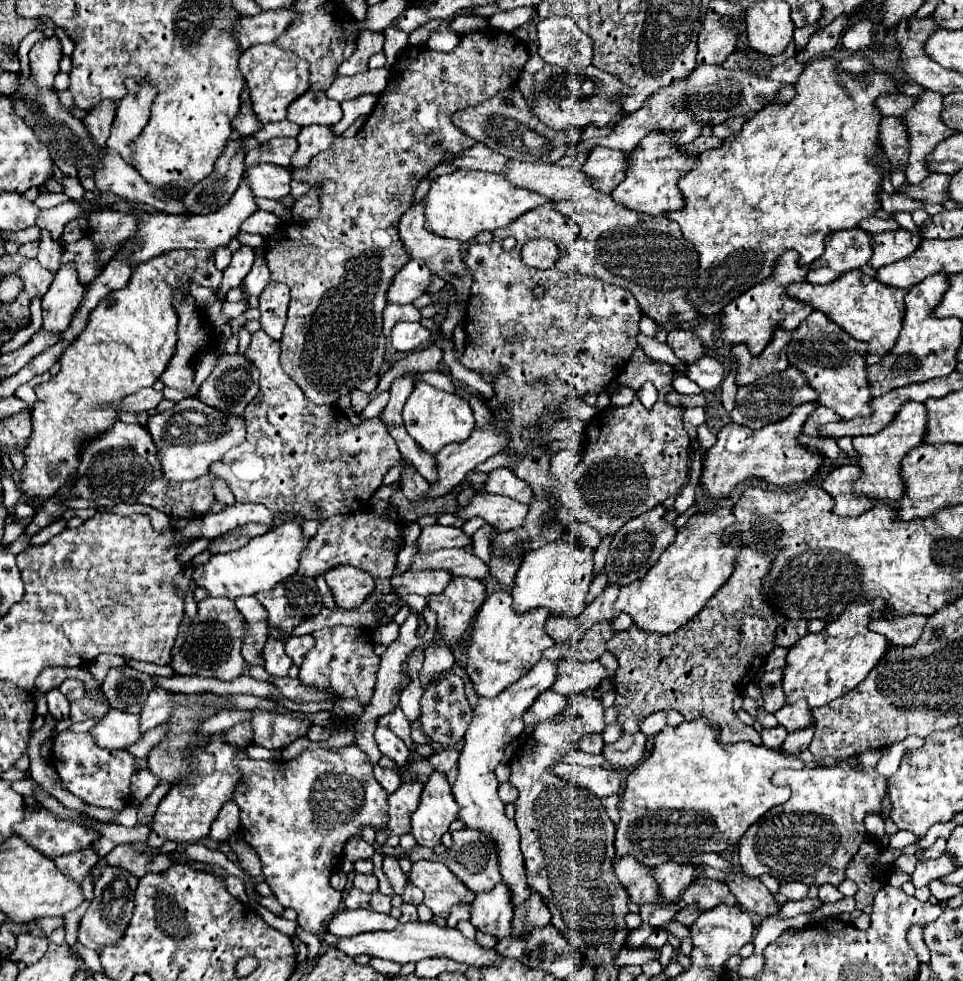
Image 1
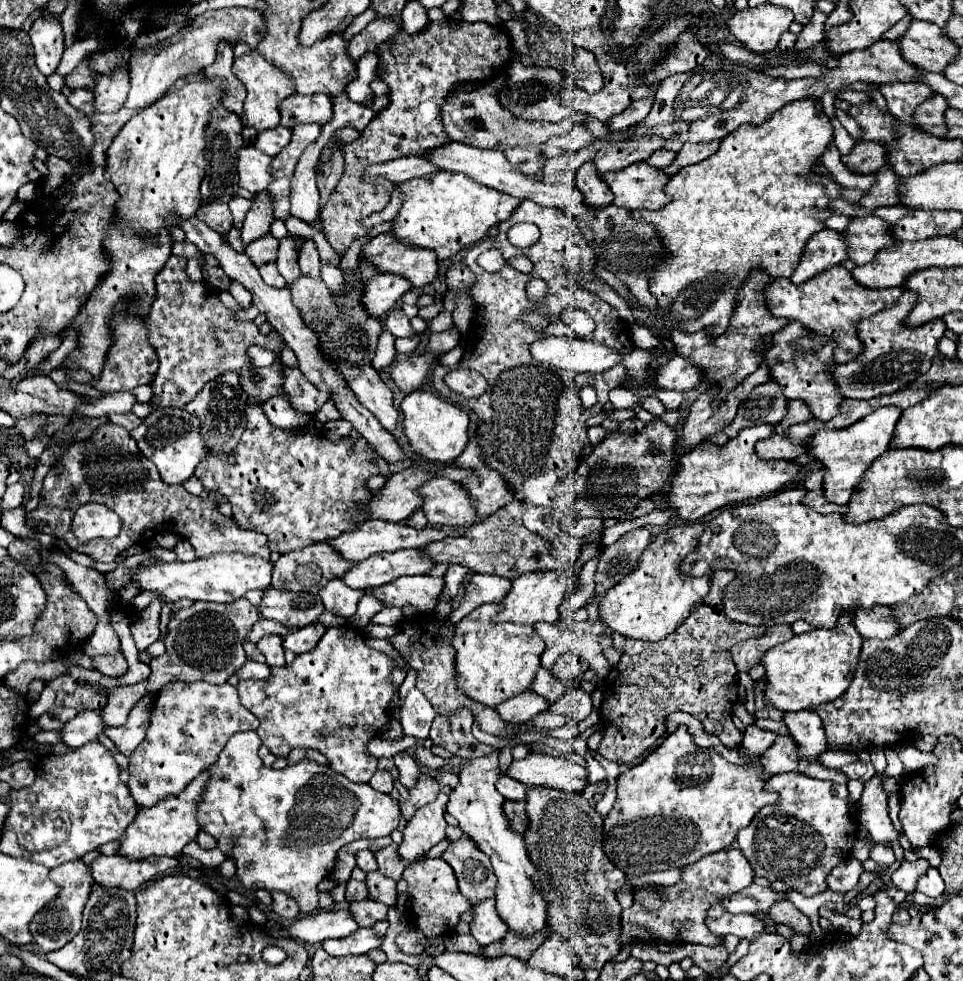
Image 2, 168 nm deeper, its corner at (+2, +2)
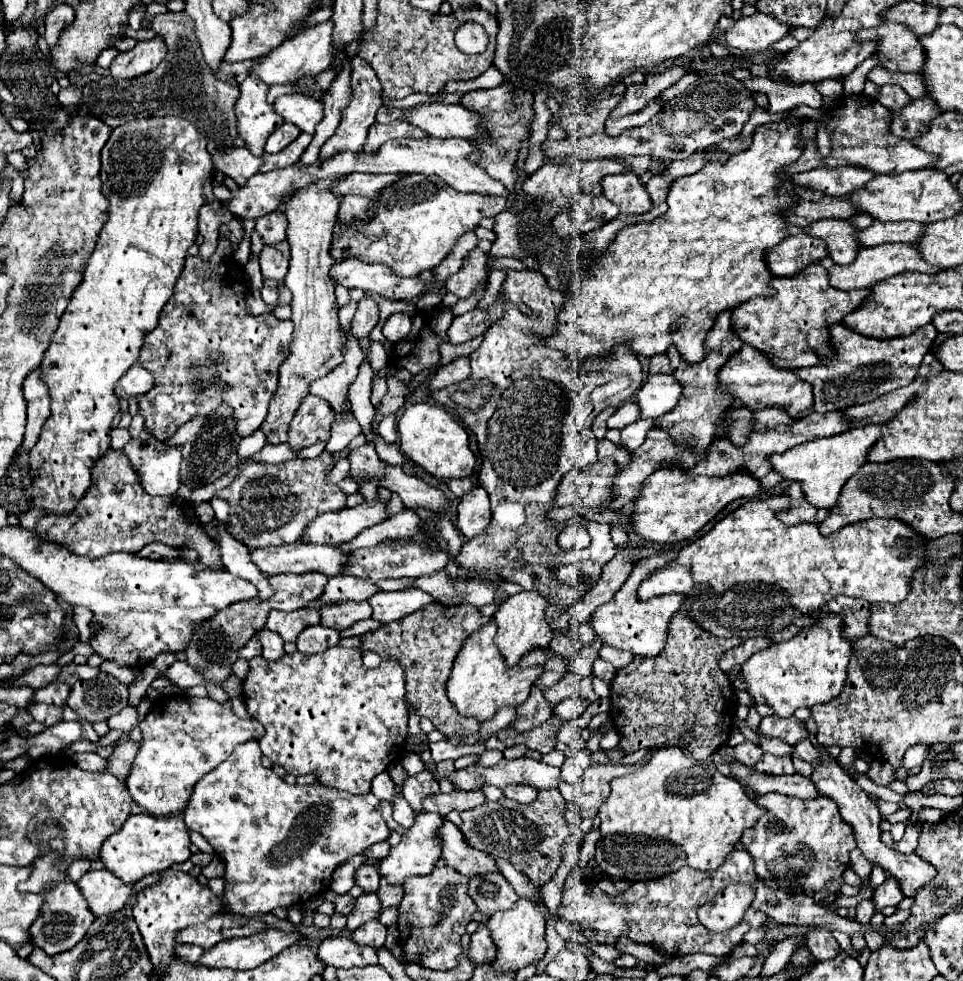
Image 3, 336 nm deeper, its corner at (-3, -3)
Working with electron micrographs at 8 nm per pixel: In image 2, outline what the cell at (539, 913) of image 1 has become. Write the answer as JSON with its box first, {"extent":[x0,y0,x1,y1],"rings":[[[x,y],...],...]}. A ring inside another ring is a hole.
{"extent":[482,931,544,961],"rings":[[[544,931],[532,935],[530,939],[520,939],[518,935],[514,933],[506,933],[504,939],[488,945],[482,949],[482,955],[484,957],[502,957],[502,955],[510,955],[510,957],[516,957],[516,959],[522,959],[522,961],[528,961],[532,951],[536,951],[536,947],[540,947],[540,943],[544,941]]]}

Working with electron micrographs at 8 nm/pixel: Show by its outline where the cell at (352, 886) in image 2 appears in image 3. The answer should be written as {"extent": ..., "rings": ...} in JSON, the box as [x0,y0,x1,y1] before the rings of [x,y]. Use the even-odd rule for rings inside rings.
{"extent":[325,890,355,914],"rings":[[[327,890],[325,892],[325,900],[331,900],[335,904],[335,912],[339,914],[349,914],[355,906],[355,900],[349,896],[349,894],[335,894],[333,890]]]}

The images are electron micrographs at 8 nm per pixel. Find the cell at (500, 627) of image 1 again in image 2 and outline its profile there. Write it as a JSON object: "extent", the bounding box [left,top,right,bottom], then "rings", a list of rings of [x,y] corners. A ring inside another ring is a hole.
{"extent":[452,603,544,707],"rings":[[[500,603],[480,605],[470,615],[466,615],[460,623],[454,625],[454,637],[452,645],[456,649],[456,683],[462,693],[478,703],[484,703],[488,707],[496,707],[502,701],[510,699],[512,695],[518,695],[526,691],[540,669],[540,655],[544,653],[544,643],[540,641],[540,635],[536,635],[532,625],[514,625],[514,623],[492,623],[492,615],[496,615],[500,609]]]}

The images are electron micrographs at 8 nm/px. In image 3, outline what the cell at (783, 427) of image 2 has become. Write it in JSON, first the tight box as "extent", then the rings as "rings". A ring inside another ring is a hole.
{"extent":[755,408,795,430],"rings":[[[765,408],[765,410],[755,414],[755,428],[757,430],[773,430],[781,424],[795,424],[795,420],[783,408],[779,408],[779,410]]]}

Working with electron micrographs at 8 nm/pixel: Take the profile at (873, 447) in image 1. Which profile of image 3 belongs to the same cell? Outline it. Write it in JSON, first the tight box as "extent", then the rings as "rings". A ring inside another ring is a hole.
{"extent":[769,424,883,510],"rings":[[[865,424],[837,436],[815,438],[783,454],[773,454],[769,462],[779,474],[783,474],[783,478],[799,480],[803,484],[803,492],[805,492],[805,498],[809,498],[809,504],[813,504],[815,508],[831,510],[837,504],[845,482],[855,472],[859,472],[859,468],[867,462],[869,452],[873,450],[875,442],[881,438],[881,428],[883,428],[881,424]]]}

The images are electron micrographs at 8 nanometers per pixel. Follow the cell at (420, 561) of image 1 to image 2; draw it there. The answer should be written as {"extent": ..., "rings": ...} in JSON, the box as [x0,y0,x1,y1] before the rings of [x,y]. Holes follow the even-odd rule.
{"extent":[340,549,434,589],"rings":[[[404,549],[394,553],[376,553],[368,559],[354,563],[340,579],[352,589],[374,589],[386,585],[402,575],[422,575],[434,563],[420,549]]]}

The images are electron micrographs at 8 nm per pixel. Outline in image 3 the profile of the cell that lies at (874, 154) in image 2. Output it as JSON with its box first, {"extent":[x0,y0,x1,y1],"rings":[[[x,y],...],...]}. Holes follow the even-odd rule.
{"extent":[793,166,873,196],"rings":[[[837,166],[837,168],[815,168],[803,174],[795,174],[793,182],[799,186],[807,186],[811,190],[819,190],[831,196],[845,196],[853,190],[865,188],[869,180],[873,180],[873,170],[861,166]]]}

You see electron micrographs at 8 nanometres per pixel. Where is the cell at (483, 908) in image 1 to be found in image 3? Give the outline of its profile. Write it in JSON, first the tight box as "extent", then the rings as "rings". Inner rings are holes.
{"extent":[469,924,497,964],"rings":[[[481,924],[479,930],[471,936],[469,958],[475,964],[481,964],[481,962],[493,962],[495,956],[497,956],[497,946],[495,946],[495,942],[491,938],[489,926],[487,924]]]}

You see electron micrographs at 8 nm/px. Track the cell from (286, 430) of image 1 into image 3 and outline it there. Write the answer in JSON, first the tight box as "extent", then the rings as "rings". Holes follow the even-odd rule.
{"extent":[217,452,347,548],"rings":[[[323,452],[315,460],[293,460],[285,464],[265,464],[255,460],[243,462],[235,480],[227,488],[217,490],[217,496],[227,500],[231,506],[231,534],[239,542],[255,548],[291,544],[293,540],[299,540],[305,528],[319,514],[345,508],[347,494],[337,484],[329,482],[333,464],[333,454],[329,452]]]}

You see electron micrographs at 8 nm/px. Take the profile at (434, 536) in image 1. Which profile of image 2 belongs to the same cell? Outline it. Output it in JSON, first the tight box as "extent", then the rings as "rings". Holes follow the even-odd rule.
{"extent":[326,519,446,561],"rings":[[[370,519],[368,523],[362,523],[360,527],[356,527],[356,531],[346,531],[344,535],[338,535],[336,539],[326,539],[328,545],[332,545],[344,559],[348,561],[362,561],[368,559],[374,553],[382,553],[382,551],[398,551],[398,549],[418,549],[426,543],[432,541],[440,541],[444,539],[446,533],[442,529],[412,529],[400,523],[388,523],[388,521],[380,521],[380,519]]]}

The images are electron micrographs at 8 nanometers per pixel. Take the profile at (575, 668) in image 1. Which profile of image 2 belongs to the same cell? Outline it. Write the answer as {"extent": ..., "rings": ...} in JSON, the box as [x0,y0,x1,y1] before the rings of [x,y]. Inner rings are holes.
{"extent":[530,669,566,703],"rings":[[[538,669],[536,679],[532,681],[530,687],[532,691],[548,699],[548,703],[554,703],[566,691],[566,683],[562,679],[556,679],[548,669]]]}

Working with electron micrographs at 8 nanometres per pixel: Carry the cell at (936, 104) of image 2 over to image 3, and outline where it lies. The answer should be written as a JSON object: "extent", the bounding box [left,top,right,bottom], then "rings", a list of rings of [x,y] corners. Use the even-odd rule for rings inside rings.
{"extent":[893,98,941,140],"rings":[[[929,98],[911,100],[901,112],[893,112],[893,132],[901,138],[915,140],[929,132],[929,124],[933,118],[941,114],[941,108]]]}

